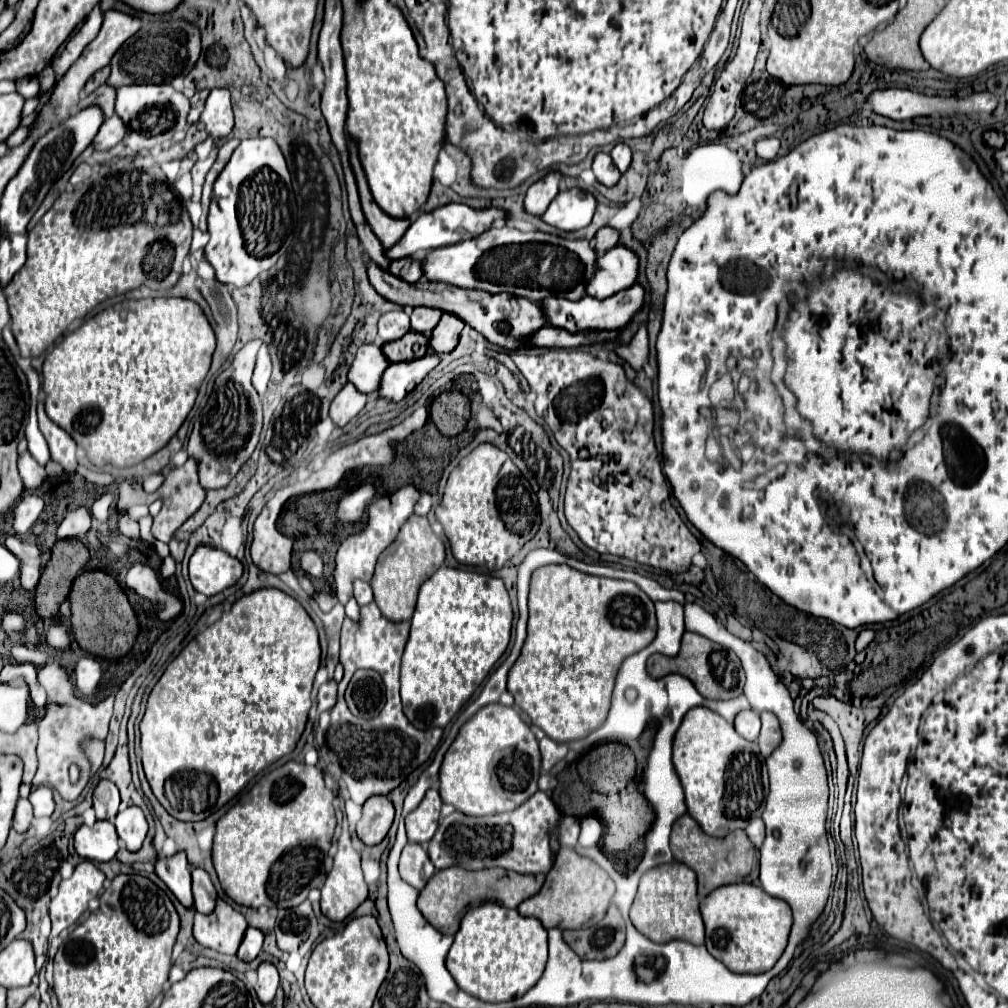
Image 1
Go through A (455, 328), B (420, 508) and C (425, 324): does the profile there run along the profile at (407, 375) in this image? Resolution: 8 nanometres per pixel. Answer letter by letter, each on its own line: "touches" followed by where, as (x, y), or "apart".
A: touches (434, 353)
B: apart
C: apart

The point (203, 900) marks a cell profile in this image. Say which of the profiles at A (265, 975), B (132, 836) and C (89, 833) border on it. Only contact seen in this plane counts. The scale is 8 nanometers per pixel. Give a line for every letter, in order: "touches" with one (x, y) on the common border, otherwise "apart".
A: apart
B: apart
C: apart

